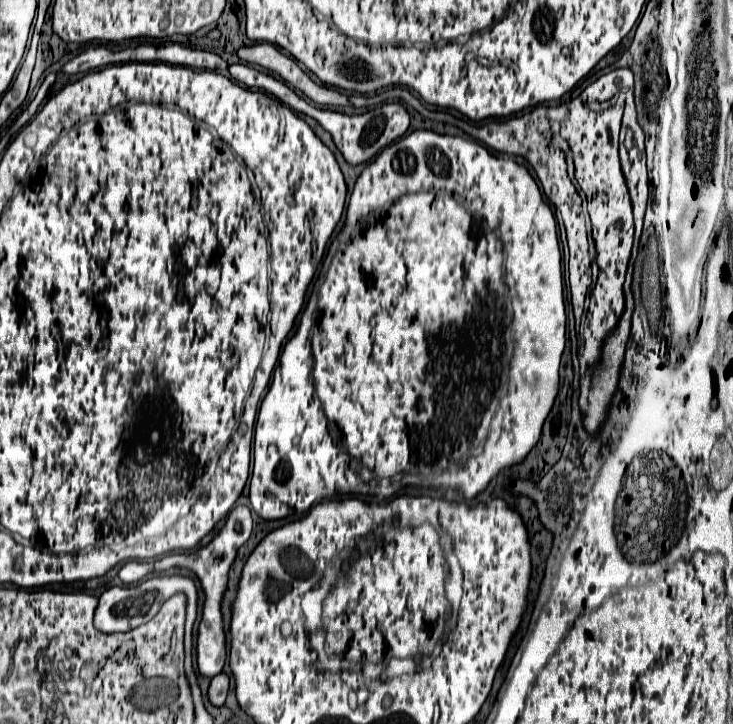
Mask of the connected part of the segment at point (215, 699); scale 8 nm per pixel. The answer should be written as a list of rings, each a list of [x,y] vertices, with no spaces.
[[[219,673],[213,677],[211,681],[211,687],[209,687],[209,699],[213,705],[221,707],[227,699],[227,693],[229,693],[229,675],[227,673]]]

